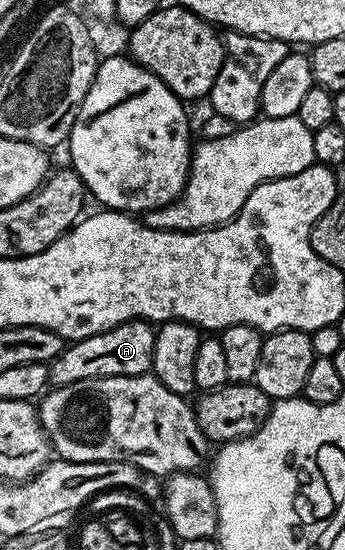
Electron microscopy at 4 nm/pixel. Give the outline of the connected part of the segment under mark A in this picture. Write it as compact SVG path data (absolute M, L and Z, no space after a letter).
M131 320L85 340L71 341L48 364L52 386L98 379L99 376L136 376L152 372L156 328L146 320Z

